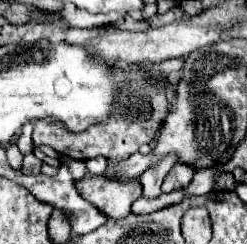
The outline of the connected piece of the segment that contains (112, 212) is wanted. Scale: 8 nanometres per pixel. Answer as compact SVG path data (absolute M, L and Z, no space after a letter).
M84 174L84 178L76 180L76 190L104 216L116 220L128 216L132 202L142 194L142 186L136 178L128 182L114 182L94 174Z

